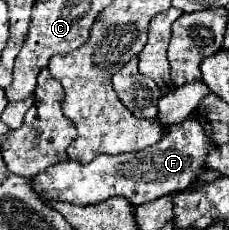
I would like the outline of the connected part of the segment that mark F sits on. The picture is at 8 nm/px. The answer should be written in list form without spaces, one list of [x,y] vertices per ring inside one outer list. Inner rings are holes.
[[[188,118],[182,124],[168,126],[166,138],[162,138],[156,146],[150,146],[148,150],[118,154],[116,158],[100,154],[88,164],[80,164],[78,160],[66,160],[50,166],[44,174],[32,178],[32,188],[36,194],[44,196],[44,202],[60,200],[88,206],[104,202],[110,196],[124,196],[134,206],[138,206],[152,202],[160,196],[186,190],[186,186],[192,184],[204,168],[202,158],[208,156],[208,150],[212,150],[212,144],[208,142],[208,138],[204,138],[202,126],[194,118]]]

